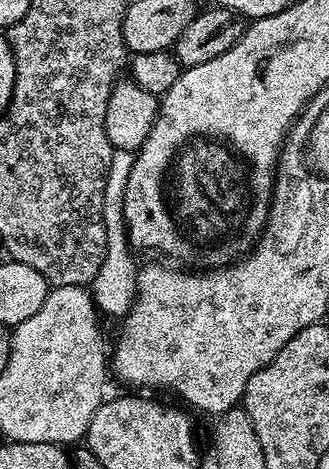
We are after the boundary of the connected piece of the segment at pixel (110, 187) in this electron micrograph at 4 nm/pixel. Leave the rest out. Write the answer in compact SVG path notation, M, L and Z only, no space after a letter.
M116 149L111 154L109 171L105 179L105 199L103 200L103 222L107 228L107 254L101 259L101 267L92 279L89 292L95 300L95 308L100 314L122 319L127 316L135 301L135 274L137 264L131 256L133 251L127 239L127 224L123 222L123 200L129 183L129 171L133 167L135 153Z

